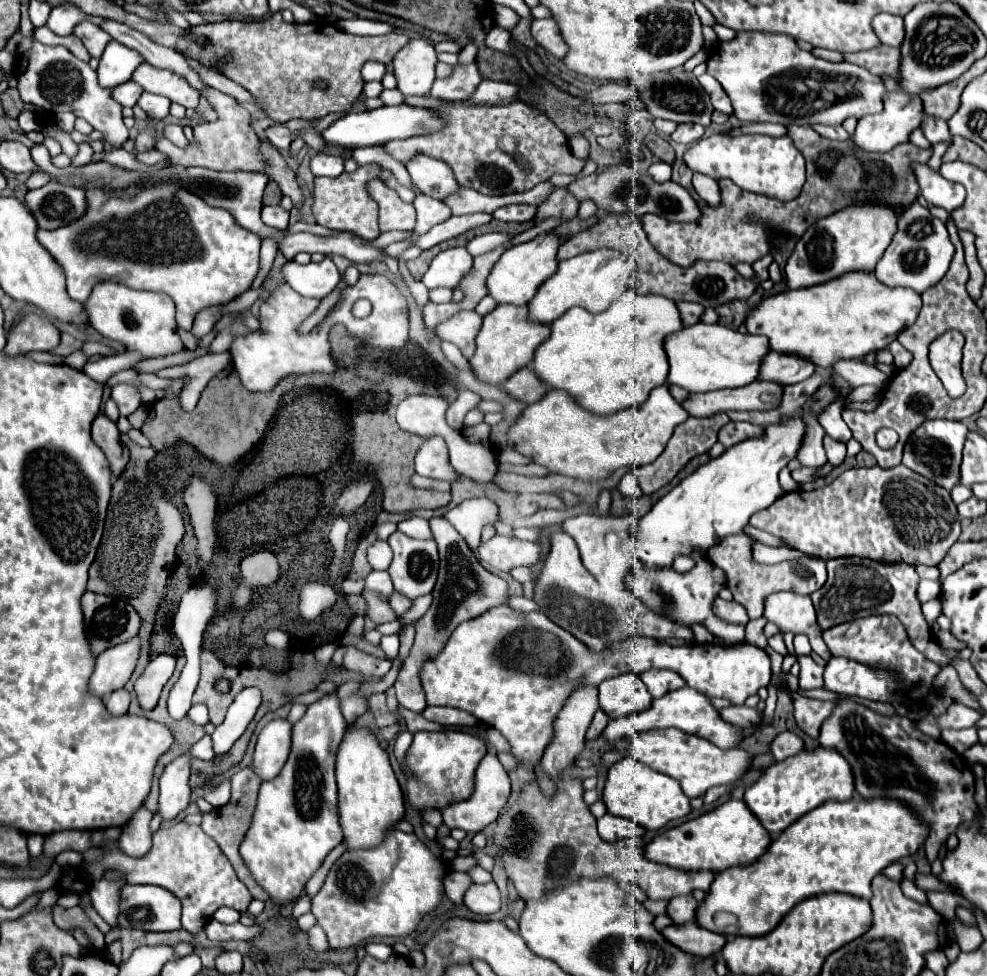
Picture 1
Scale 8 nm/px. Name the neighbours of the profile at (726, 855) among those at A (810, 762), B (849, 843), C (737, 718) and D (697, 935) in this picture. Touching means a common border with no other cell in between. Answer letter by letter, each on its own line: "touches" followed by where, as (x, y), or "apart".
A: touches (757, 819)
B: touches (746, 864)
C: apart
D: apart

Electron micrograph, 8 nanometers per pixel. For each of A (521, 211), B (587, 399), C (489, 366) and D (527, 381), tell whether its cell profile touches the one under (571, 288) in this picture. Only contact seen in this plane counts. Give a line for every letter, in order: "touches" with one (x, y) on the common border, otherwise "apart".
A: apart
B: touches (582, 308)
C: touches (533, 323)
D: apart

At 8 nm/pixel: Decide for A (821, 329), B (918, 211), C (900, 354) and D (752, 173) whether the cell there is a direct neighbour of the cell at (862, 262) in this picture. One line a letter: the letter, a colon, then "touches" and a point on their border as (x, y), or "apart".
A: touches (829, 280)
B: touches (889, 243)
C: apart
D: apart

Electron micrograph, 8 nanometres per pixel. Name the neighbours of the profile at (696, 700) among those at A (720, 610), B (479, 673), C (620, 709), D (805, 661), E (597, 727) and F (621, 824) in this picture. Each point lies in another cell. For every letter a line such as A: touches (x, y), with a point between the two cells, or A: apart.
A: apart
B: touches (698, 691)
C: touches (632, 712)
D: apart
E: touches (604, 728)
F: apart

